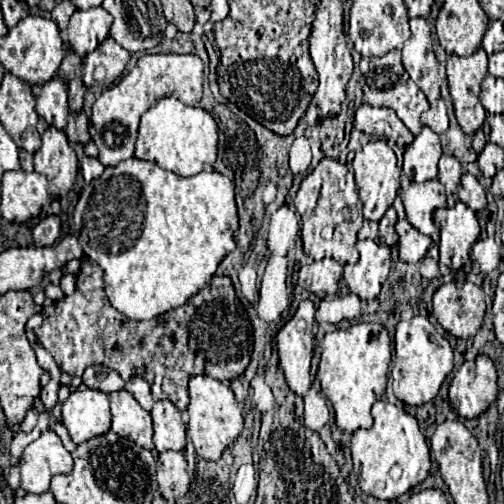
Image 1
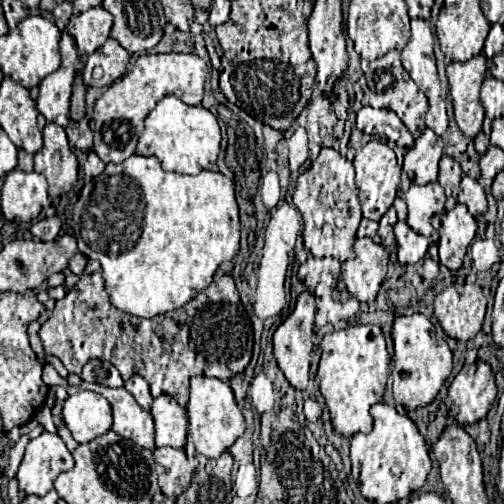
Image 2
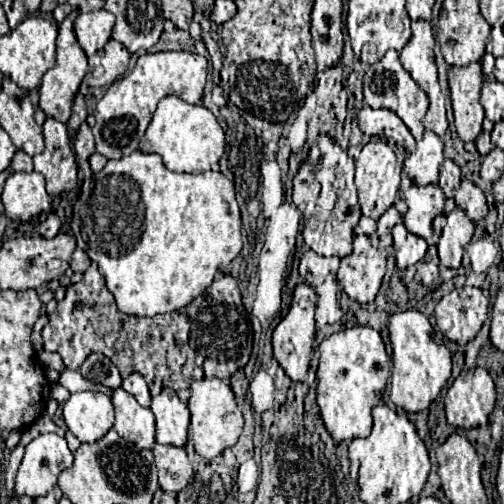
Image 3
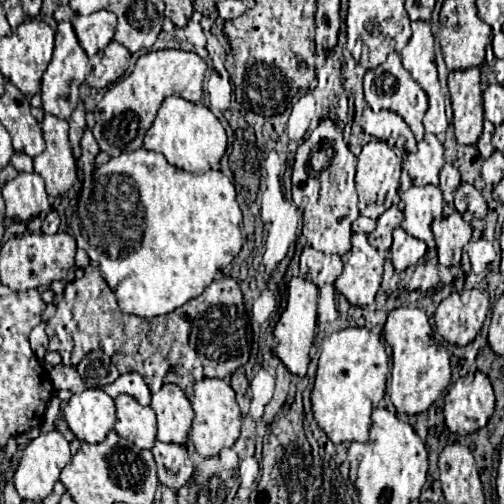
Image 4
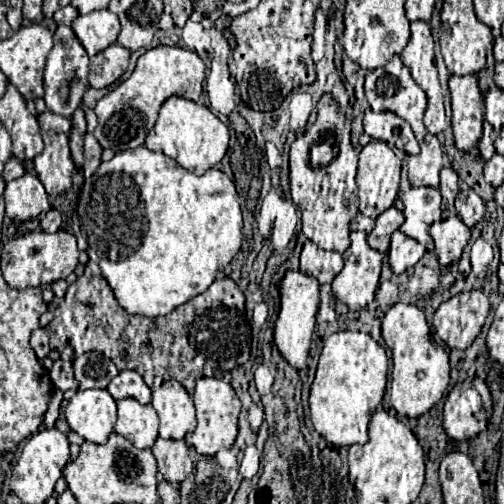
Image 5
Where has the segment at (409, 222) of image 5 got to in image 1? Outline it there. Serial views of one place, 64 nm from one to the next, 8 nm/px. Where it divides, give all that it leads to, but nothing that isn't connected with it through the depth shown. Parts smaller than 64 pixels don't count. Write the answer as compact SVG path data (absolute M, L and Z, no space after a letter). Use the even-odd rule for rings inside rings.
M426 180L424 184L412 182L408 192L402 196L402 202L410 224L430 236L434 232L434 210L446 204L446 192L438 180Z

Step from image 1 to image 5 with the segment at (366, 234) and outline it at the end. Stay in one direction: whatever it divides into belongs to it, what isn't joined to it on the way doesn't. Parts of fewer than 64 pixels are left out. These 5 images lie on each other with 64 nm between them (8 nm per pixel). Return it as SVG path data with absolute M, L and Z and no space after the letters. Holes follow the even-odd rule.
M358 214L358 216L352 220L350 228L352 228L352 230L364 230L364 232L370 232L370 230L374 228L374 220L372 220L372 218L366 218L366 216L362 216L362 214Z

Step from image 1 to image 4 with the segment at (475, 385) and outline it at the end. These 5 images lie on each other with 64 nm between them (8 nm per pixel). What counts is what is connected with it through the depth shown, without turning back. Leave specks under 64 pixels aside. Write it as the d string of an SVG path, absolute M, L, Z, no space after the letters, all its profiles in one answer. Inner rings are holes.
M484 372L460 378L444 398L446 426L454 434L470 434L486 426L494 412L494 390Z

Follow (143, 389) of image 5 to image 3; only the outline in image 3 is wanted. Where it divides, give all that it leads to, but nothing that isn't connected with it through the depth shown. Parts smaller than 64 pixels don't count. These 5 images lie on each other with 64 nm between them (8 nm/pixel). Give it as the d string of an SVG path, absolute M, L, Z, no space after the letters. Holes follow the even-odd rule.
M130 374L128 378L122 380L122 388L126 392L130 392L140 406L148 408L150 406L150 390L148 390L148 384L146 380L140 376L140 374Z

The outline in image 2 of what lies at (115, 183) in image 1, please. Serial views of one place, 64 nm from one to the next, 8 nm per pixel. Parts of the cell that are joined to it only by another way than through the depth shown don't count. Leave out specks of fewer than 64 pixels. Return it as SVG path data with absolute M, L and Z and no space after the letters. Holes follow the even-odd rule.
M134 154L120 164L106 164L106 170L98 178L94 178L92 194L88 196L86 204L82 206L80 230L78 230L78 248L86 258L94 258L94 260L100 262L102 274L104 274L104 280L106 280L106 290L110 294L112 304L118 310L122 310L126 314L132 314L132 316L138 316L138 318L154 318L158 314L166 314L170 310L176 310L176 308L184 306L186 302L190 302L198 292L202 292L212 282L212 276L218 270L218 266L224 260L232 260L232 256L240 248L240 222L238 222L238 204L236 204L236 198L234 198L234 182L218 171L203 170L196 176L164 172L160 162L154 156L146 158L146 156Z

